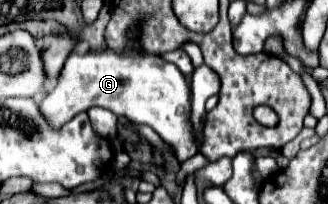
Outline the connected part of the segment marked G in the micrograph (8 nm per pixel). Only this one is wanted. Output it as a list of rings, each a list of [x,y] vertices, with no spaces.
[[[136,29],[130,31],[128,45],[122,51],[106,47],[102,51],[72,53],[64,63],[56,89],[40,103],[40,111],[50,125],[60,127],[90,107],[106,107],[132,123],[150,125],[166,143],[174,145],[178,163],[184,163],[196,151],[190,123],[190,85],[176,65],[164,61],[160,55],[144,53],[138,47],[138,37]]]

